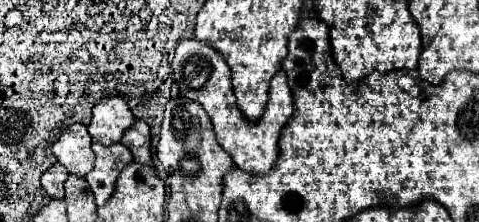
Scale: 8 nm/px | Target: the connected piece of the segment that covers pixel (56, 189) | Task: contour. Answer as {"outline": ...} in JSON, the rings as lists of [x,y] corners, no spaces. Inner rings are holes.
{"outline":[[[54,163],[44,175],[42,175],[42,187],[52,199],[62,199],[64,197],[64,181],[68,177],[68,171],[64,165]]]}

